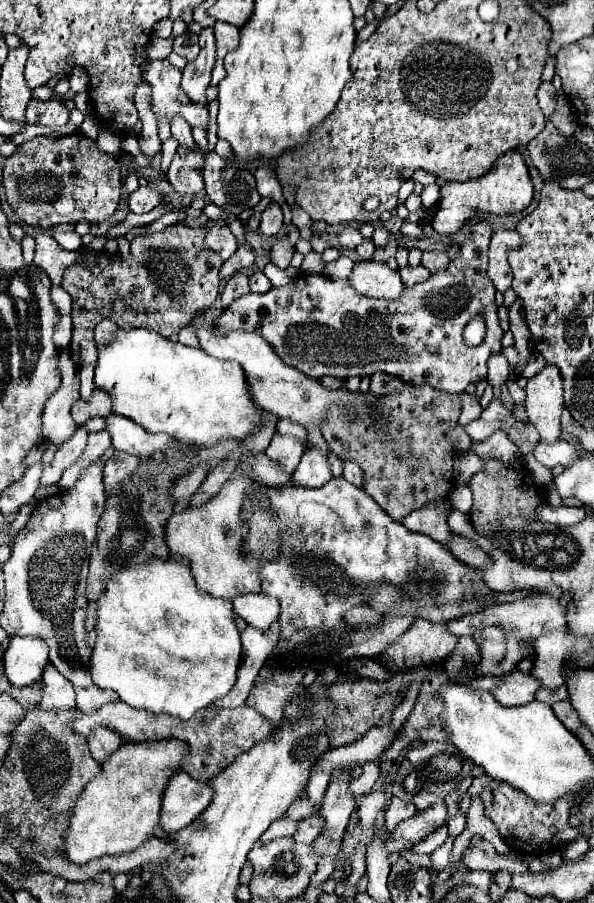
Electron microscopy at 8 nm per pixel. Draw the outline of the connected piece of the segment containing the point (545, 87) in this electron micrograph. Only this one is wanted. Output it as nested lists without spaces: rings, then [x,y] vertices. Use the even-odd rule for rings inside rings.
[[[544,82],[540,84],[538,88],[538,104],[540,104],[540,110],[546,118],[550,118],[554,114],[554,108],[556,108],[556,88],[552,82]]]

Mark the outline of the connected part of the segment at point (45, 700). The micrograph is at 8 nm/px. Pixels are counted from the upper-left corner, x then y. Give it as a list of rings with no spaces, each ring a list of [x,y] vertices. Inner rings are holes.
[[[52,664],[46,666],[46,670],[42,674],[42,682],[44,682],[44,696],[38,704],[40,708],[44,708],[44,710],[70,710],[76,706],[74,688],[58,670],[54,670]]]

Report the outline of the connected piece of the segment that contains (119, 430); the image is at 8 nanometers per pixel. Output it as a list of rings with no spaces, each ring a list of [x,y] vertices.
[[[108,416],[106,430],[112,436],[112,446],[116,450],[134,454],[134,456],[152,456],[156,450],[166,450],[174,444],[174,438],[166,434],[150,434],[142,430],[136,422],[130,422],[130,418],[122,416]]]

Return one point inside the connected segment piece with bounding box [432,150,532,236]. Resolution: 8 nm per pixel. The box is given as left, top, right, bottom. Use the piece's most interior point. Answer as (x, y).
(506, 189)

